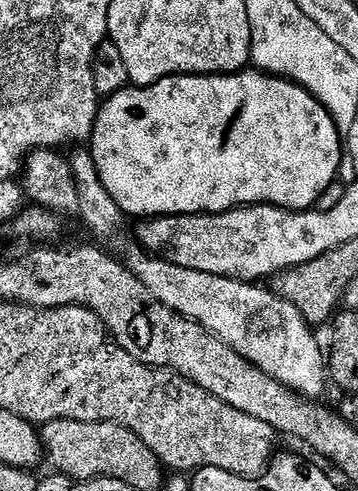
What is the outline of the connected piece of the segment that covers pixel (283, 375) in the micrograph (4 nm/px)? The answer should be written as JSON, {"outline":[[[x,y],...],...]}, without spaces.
{"outline":[[[85,148],[76,149],[73,156],[70,155],[69,161],[72,168],[73,178],[76,182],[76,190],[79,193],[78,219],[82,219],[88,230],[97,238],[96,243],[104,246],[112,255],[120,258],[125,267],[130,268],[147,286],[149,295],[156,298],[160,304],[175,310],[180,316],[186,316],[189,320],[194,320],[196,324],[201,324],[211,334],[215,334],[231,350],[235,350],[247,362],[251,362],[275,382],[287,386],[306,398],[321,398],[327,385],[327,356],[323,351],[323,344],[317,341],[317,336],[311,325],[283,298],[279,298],[268,287],[262,286],[257,282],[246,282],[244,280],[232,280],[226,276],[216,276],[215,274],[203,274],[199,270],[187,270],[183,266],[175,266],[171,262],[162,260],[160,256],[152,255],[145,251],[137,243],[134,233],[125,229],[127,217],[122,212],[120,206],[107,194],[107,186],[103,186],[99,178],[98,168],[95,166],[92,153]]]}

